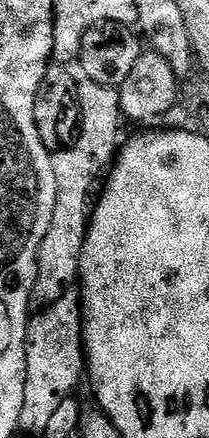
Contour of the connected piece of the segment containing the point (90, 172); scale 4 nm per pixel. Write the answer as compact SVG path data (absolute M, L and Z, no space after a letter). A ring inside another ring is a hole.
M81 79L77 83L76 97L79 104L80 127L78 140L72 148L51 155L51 170L54 171L55 204L54 218L42 246L38 250L34 290L31 291L29 309L41 312L49 308L64 294L73 289L80 279L80 247L84 245L84 235L88 232L90 219L90 190L97 180L115 161L120 144L120 94L117 89L98 86L97 83Z

